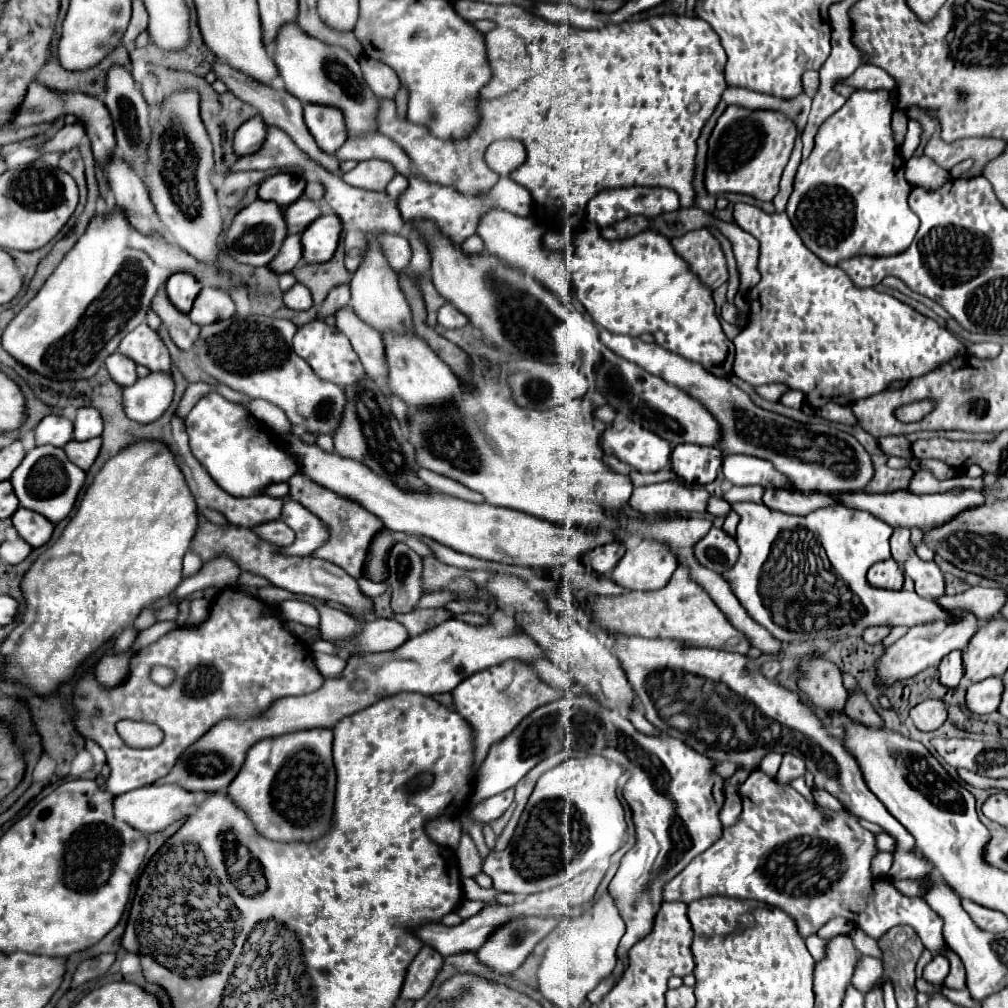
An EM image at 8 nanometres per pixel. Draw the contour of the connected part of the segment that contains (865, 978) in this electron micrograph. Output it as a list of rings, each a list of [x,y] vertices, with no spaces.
[[[865,955],[865,961],[861,961],[861,965],[855,967],[853,987],[857,987],[861,993],[867,993],[881,979],[883,979],[883,965],[881,965],[881,961],[875,959],[875,957],[867,957]]]

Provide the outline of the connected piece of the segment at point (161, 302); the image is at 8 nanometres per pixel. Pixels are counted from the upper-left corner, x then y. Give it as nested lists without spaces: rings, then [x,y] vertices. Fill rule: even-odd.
[[[165,287],[159,289],[159,293],[153,297],[151,301],[151,311],[155,311],[161,321],[165,323],[165,327],[169,329],[169,335],[173,339],[173,343],[179,349],[193,349],[193,341],[197,339],[199,333],[199,325],[195,325],[187,313],[181,313],[167,297]]]

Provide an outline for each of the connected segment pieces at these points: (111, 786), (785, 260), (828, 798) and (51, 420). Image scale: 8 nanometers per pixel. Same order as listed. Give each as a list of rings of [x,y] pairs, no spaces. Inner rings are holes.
[[[227,587],[223,589],[217,599],[211,605],[209,617],[199,623],[199,625],[187,625],[187,627],[177,627],[163,635],[157,643],[149,645],[141,653],[137,653],[131,659],[129,665],[129,677],[123,685],[115,689],[105,689],[95,681],[93,673],[87,673],[75,689],[75,709],[77,709],[77,719],[75,725],[79,733],[87,739],[97,741],[105,755],[107,755],[107,765],[111,767],[111,775],[107,779],[105,789],[113,795],[121,795],[145,785],[155,783],[157,779],[165,777],[169,773],[169,767],[177,757],[199,737],[203,737],[217,721],[225,717],[251,717],[261,713],[267,705],[281,697],[289,695],[307,695],[311,691],[317,691],[323,685],[323,677],[313,665],[309,651],[305,649],[303,641],[291,635],[285,627],[285,621],[261,599],[257,597],[247,597],[239,587]],[[155,665],[169,667],[177,673],[177,679],[173,681],[173,689],[169,687],[159,687],[149,679],[149,671]],[[121,719],[131,719],[131,721],[147,721],[157,725],[165,737],[157,747],[151,749],[133,749],[129,747],[115,731],[115,723]]]
[[[737,203],[733,208],[733,217],[743,231],[751,233],[761,243],[761,283],[747,293],[749,321],[745,329],[741,329],[741,333],[733,339],[733,375],[747,381],[749,385],[783,383],[789,389],[801,391],[805,395],[805,403],[813,409],[821,409],[829,401],[849,405],[887,391],[893,381],[927,375],[965,353],[965,345],[935,319],[917,313],[887,293],[859,289],[839,267],[823,263],[803,245],[787,213],[769,215],[755,205]]]
[[[816,789],[813,791],[813,796],[815,801],[823,806],[831,809],[832,811],[845,811],[846,809],[843,805],[835,799],[831,794],[827,793],[824,790]]]
[[[47,415],[35,429],[35,443],[37,445],[55,445],[63,447],[73,439],[73,423],[59,415]]]

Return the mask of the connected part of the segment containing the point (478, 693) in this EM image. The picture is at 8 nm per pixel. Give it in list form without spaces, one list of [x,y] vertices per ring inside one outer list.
[[[515,659],[495,665],[491,669],[483,669],[479,673],[473,673],[465,681],[461,681],[453,689],[453,701],[455,701],[457,713],[465,717],[469,725],[477,731],[475,733],[475,769],[479,769],[479,763],[487,755],[489,745],[493,745],[493,741],[499,741],[501,737],[509,735],[511,729],[515,729],[515,725],[519,725],[529,711],[535,711],[537,707],[551,703],[559,697],[563,697],[561,689],[549,687],[537,677],[531,665],[525,665],[523,661],[515,661]]]

